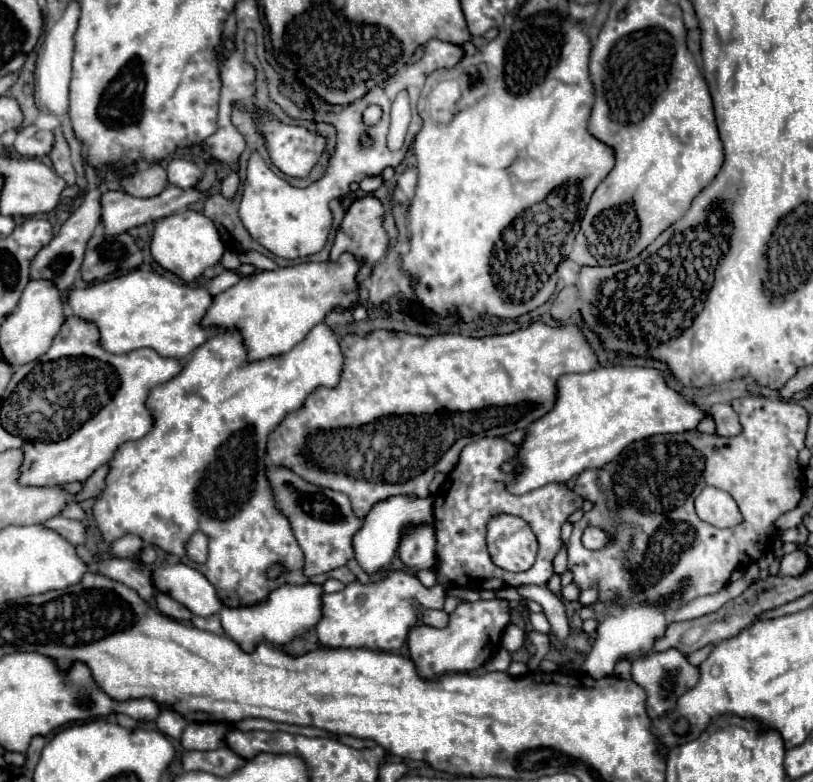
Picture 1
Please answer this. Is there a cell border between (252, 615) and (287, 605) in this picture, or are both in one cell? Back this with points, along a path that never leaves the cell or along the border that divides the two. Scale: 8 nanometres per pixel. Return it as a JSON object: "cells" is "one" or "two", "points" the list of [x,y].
{"cells":"one","points":[[271,618]]}

